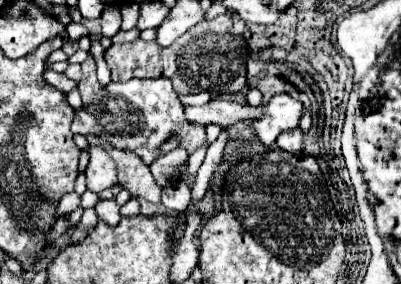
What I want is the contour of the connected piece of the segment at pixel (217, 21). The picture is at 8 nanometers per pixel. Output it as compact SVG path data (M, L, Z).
M216 16L214 20L202 20L172 46L162 48L156 40L112 44L104 52L104 58L112 70L112 82L128 82L128 78L166 76L172 80L176 94L198 94L216 92L236 78L246 76L246 48L246 40L232 32L232 20L228 16Z

